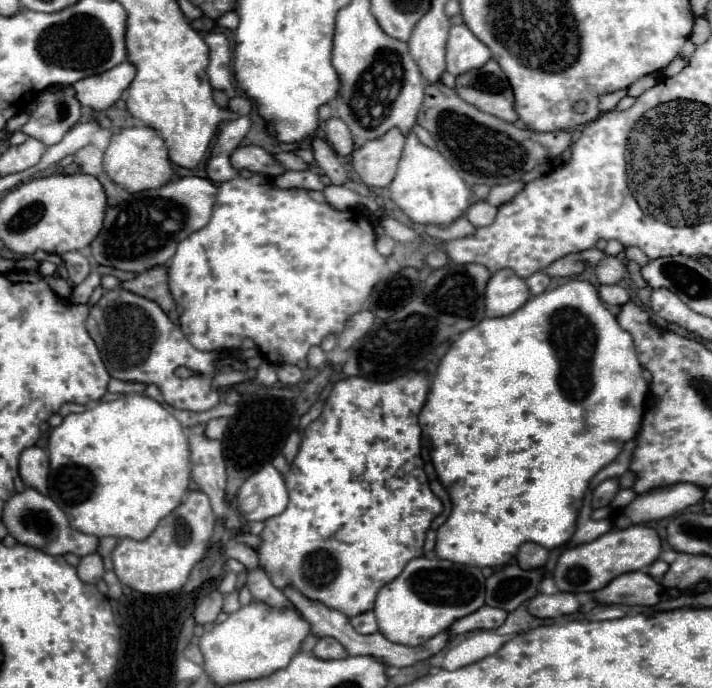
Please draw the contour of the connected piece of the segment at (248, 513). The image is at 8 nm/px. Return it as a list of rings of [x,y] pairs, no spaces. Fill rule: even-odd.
[[[271,464],[261,466],[245,480],[237,494],[237,510],[247,522],[267,520],[287,508],[287,488],[283,474]]]

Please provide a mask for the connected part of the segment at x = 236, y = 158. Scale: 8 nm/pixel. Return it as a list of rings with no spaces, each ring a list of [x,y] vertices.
[[[239,146],[231,152],[229,160],[235,170],[251,170],[253,174],[265,174],[271,178],[285,172],[285,168],[259,146]]]

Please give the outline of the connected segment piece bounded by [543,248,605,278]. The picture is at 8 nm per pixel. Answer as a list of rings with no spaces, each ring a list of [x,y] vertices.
[[[589,248],[583,252],[575,252],[569,256],[563,256],[561,260],[555,260],[553,264],[549,264],[543,272],[547,276],[555,276],[555,278],[567,278],[567,276],[579,276],[581,272],[585,272],[589,266],[595,266],[605,254],[597,248]]]

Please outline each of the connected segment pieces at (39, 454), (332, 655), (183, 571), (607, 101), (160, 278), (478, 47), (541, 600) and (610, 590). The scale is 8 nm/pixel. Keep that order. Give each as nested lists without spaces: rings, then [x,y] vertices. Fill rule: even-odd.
[[[31,446],[19,458],[19,476],[25,486],[35,488],[41,494],[47,494],[47,472],[49,472],[49,458],[43,448]]]
[[[319,638],[317,646],[313,648],[313,656],[321,658],[321,660],[337,660],[337,658],[345,658],[347,652],[337,640],[333,640],[333,638]]]
[[[187,492],[185,500],[181,502],[181,506],[177,506],[169,516],[165,516],[157,528],[153,530],[153,534],[147,538],[147,540],[129,540],[129,538],[123,538],[115,550],[111,552],[111,560],[113,560],[113,572],[117,574],[119,582],[123,586],[129,586],[131,590],[137,590],[141,594],[165,594],[165,592],[175,592],[179,590],[185,580],[189,578],[193,566],[197,564],[197,560],[201,560],[209,540],[211,540],[211,534],[213,534],[213,526],[215,526],[215,516],[213,516],[213,510],[211,510],[211,504],[209,504],[209,498],[205,496],[205,492]]]
[[[621,88],[621,90],[617,90],[617,92],[611,92],[609,96],[601,96],[601,100],[599,100],[599,108],[601,108],[601,112],[615,110],[617,102],[619,102],[623,96],[627,96],[627,88]]]
[[[153,266],[141,274],[137,274],[133,280],[121,282],[121,286],[133,294],[139,294],[143,298],[149,298],[161,306],[161,310],[169,316],[173,324],[179,326],[179,312],[175,308],[175,300],[169,292],[169,276],[167,266]]]
[[[465,24],[451,26],[445,54],[447,72],[457,76],[461,72],[469,72],[469,68],[479,68],[489,58],[489,48],[485,48],[485,44],[481,44]]]
[[[557,592],[557,594],[537,594],[535,598],[529,600],[527,606],[529,614],[537,616],[537,618],[555,618],[555,616],[563,616],[563,614],[573,614],[579,610],[579,602],[575,594],[567,594],[567,592]]]
[[[627,572],[617,578],[613,578],[605,588],[593,592],[593,598],[599,604],[643,604],[653,606],[661,600],[659,596],[661,588],[657,588],[657,582],[645,574],[645,572]]]

